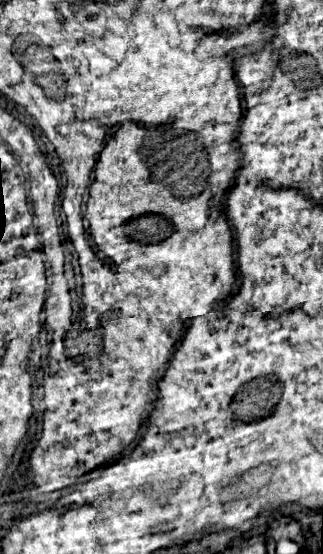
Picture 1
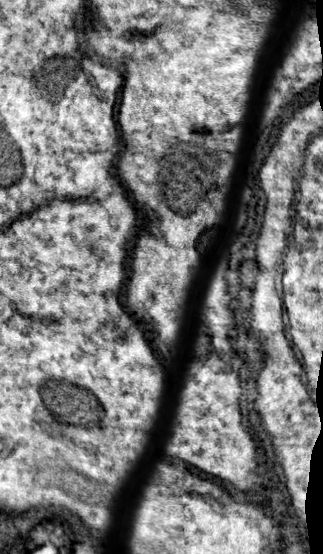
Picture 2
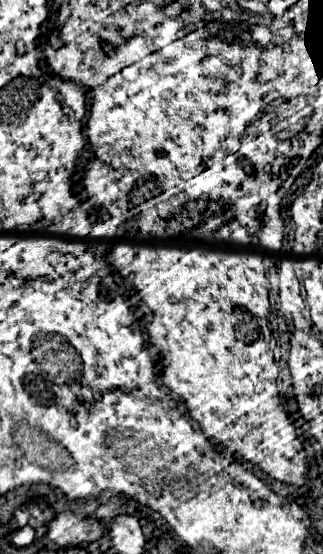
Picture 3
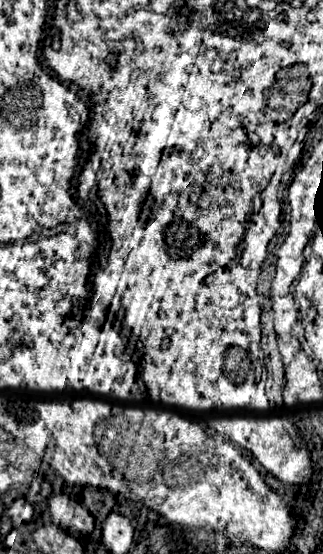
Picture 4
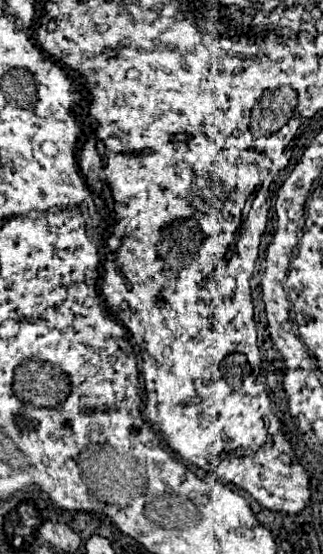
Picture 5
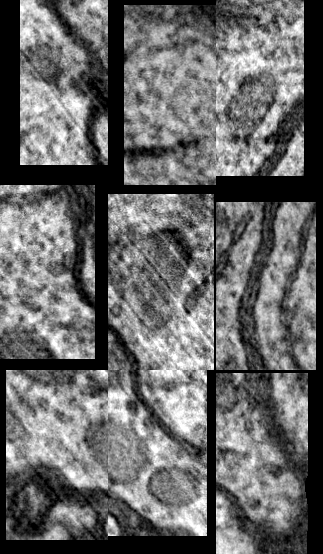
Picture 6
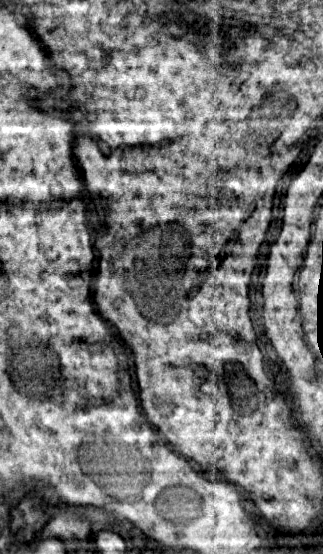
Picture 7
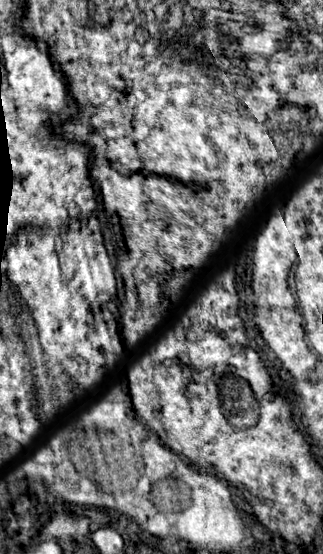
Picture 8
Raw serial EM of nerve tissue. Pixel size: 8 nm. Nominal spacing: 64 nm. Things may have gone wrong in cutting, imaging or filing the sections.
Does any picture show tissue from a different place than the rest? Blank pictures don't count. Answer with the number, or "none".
none

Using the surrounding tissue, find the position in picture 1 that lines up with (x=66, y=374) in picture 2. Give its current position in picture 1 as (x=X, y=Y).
(x=260, y=367)

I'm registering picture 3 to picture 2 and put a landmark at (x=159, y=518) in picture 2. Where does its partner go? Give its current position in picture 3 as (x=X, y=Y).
(x=209, y=513)

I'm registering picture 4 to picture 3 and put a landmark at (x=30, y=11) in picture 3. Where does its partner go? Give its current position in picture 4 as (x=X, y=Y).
(x=37, y=14)

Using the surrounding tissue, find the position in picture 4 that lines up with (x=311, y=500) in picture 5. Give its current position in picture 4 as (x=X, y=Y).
(x=319, y=475)

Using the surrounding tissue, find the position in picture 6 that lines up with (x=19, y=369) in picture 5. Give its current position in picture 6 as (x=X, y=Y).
(x=6, y=350)

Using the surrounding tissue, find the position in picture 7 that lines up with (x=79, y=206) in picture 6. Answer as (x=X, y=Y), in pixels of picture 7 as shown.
(x=97, y=217)

